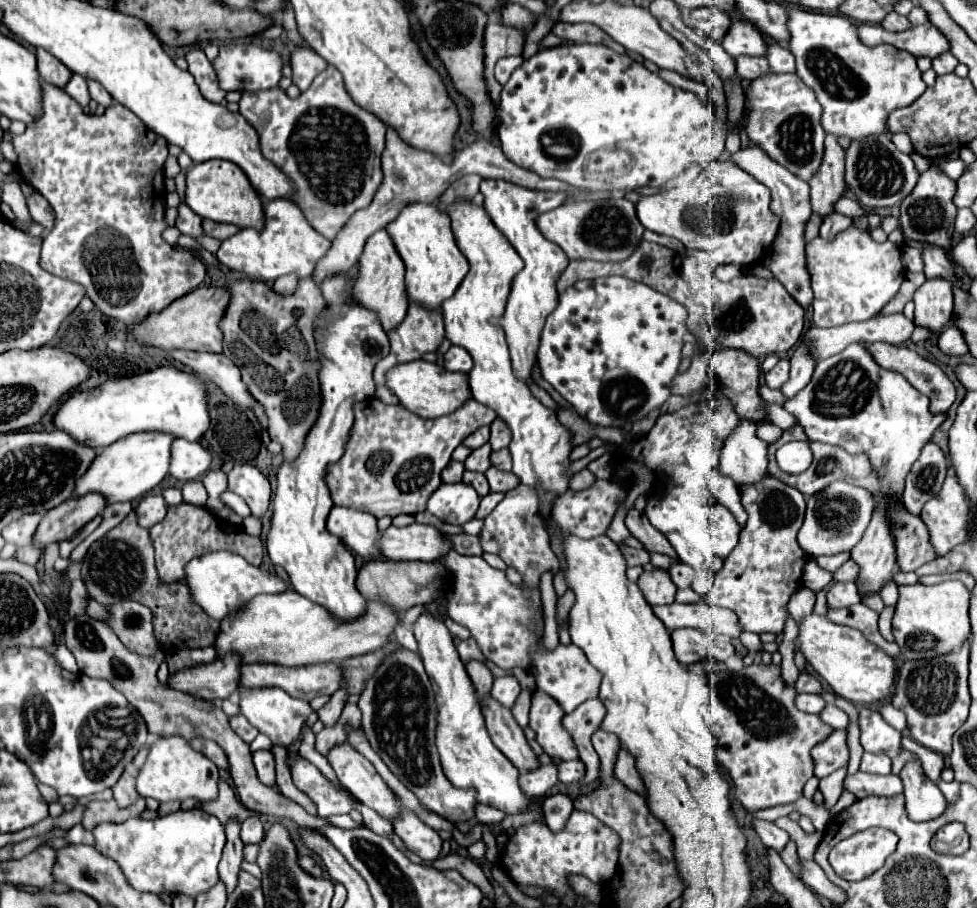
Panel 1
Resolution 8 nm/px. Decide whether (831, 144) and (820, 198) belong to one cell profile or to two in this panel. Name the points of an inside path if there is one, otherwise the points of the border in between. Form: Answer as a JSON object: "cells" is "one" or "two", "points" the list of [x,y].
{"cells":"one","points":[[836,168],[834,192],[821,199]]}

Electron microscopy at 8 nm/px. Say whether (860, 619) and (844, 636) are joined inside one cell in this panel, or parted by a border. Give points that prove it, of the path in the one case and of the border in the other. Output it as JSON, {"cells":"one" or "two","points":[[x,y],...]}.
{"cells":"two","points":[[826,615],[831,621],[839,625],[846,625],[859,630],[871,643],[880,647],[892,659],[898,661]]}

